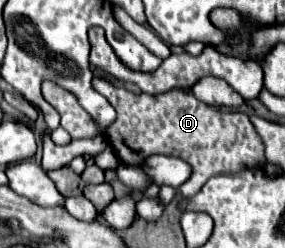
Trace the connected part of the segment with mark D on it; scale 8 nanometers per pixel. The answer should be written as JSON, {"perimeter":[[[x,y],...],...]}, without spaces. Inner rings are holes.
{"perimeter":[[[94,79],[92,83],[118,111],[118,119],[104,131],[104,135],[120,161],[140,167],[154,153],[184,159],[192,167],[191,177],[179,188],[184,197],[194,196],[212,175],[238,173],[242,169],[252,169],[254,165],[266,165],[264,143],[250,117],[244,113],[216,111],[198,101],[190,89],[172,89],[160,95],[136,95],[122,87],[114,87],[106,79]]]}

